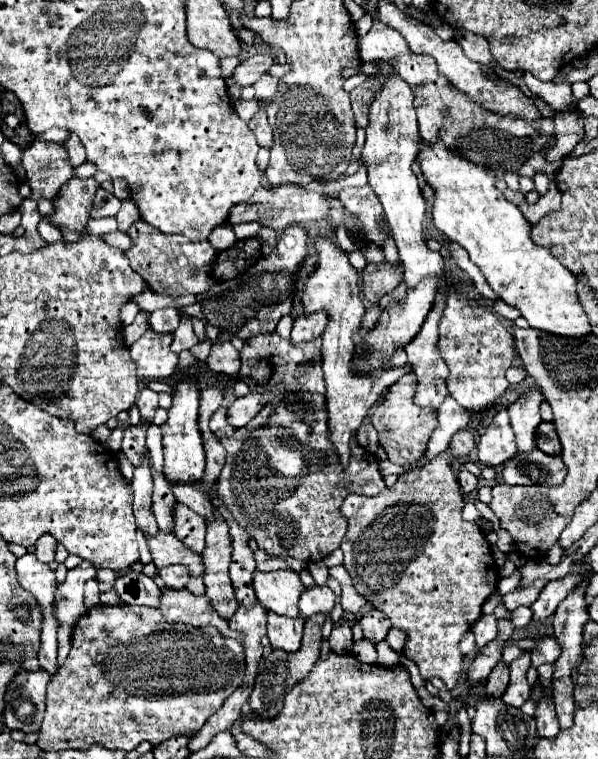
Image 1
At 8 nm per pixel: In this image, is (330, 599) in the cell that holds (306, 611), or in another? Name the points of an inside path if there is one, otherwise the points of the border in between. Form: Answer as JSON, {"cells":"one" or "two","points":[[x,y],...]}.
{"cells":"one","points":[[318,605]]}

